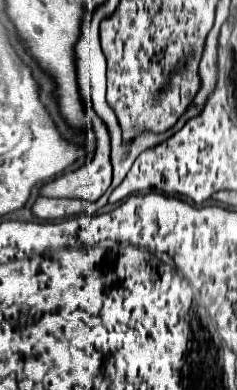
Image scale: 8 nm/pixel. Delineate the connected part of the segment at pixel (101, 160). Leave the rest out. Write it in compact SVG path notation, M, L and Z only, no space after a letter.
M99 122L95 128L95 158L81 166L75 172L63 174L53 182L41 188L41 196L47 198L81 198L87 202L95 202L103 196L103 192L111 184L111 168L109 168L109 134L105 124Z

